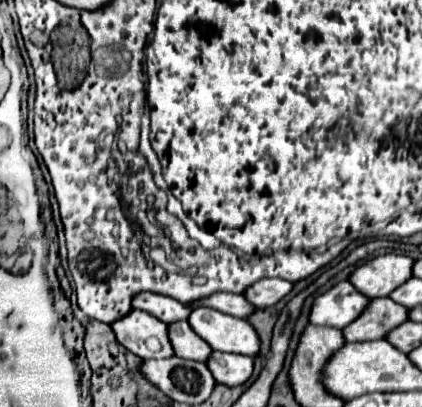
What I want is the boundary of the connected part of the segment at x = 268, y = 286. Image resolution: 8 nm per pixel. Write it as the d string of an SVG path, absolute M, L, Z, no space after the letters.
M266 278L266 280L258 280L258 284L252 284L246 290L246 296L256 308L270 308L278 304L286 294L290 294L290 290L292 290L292 282L280 278Z

